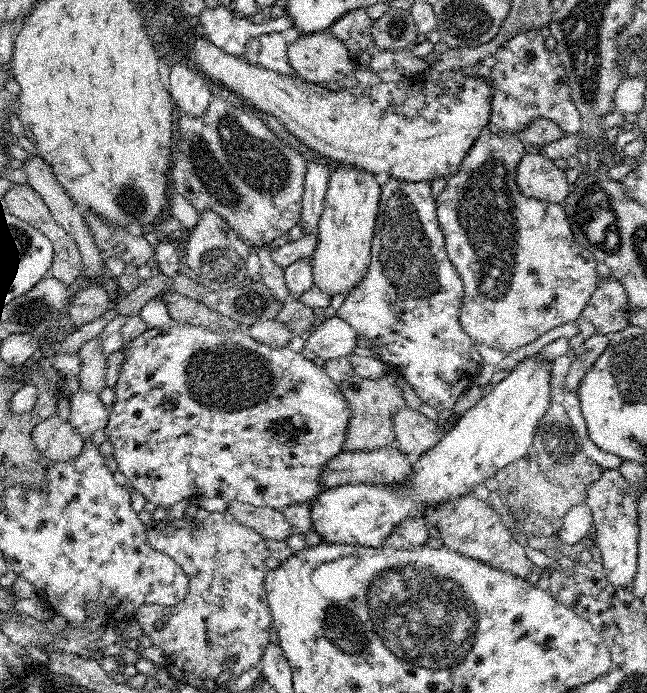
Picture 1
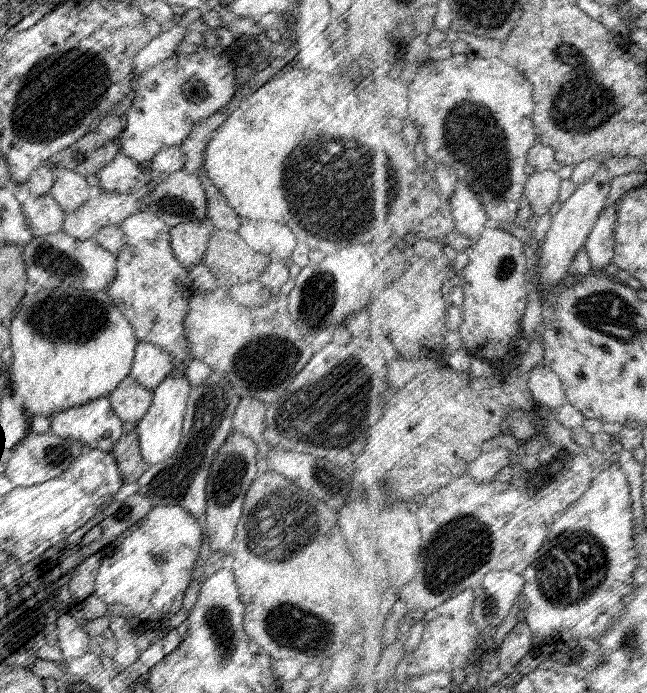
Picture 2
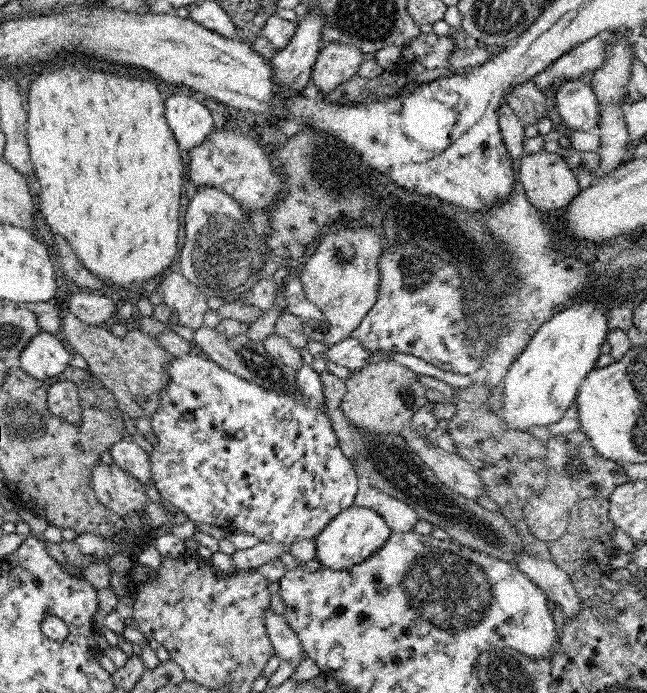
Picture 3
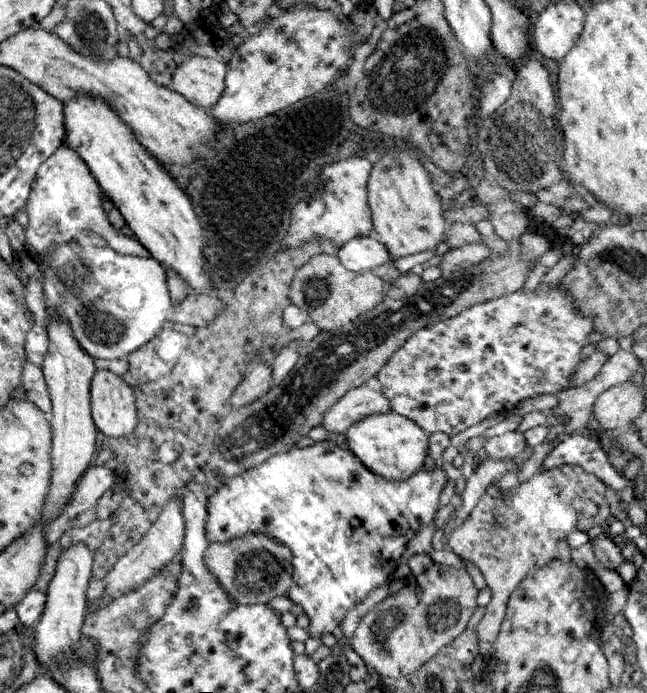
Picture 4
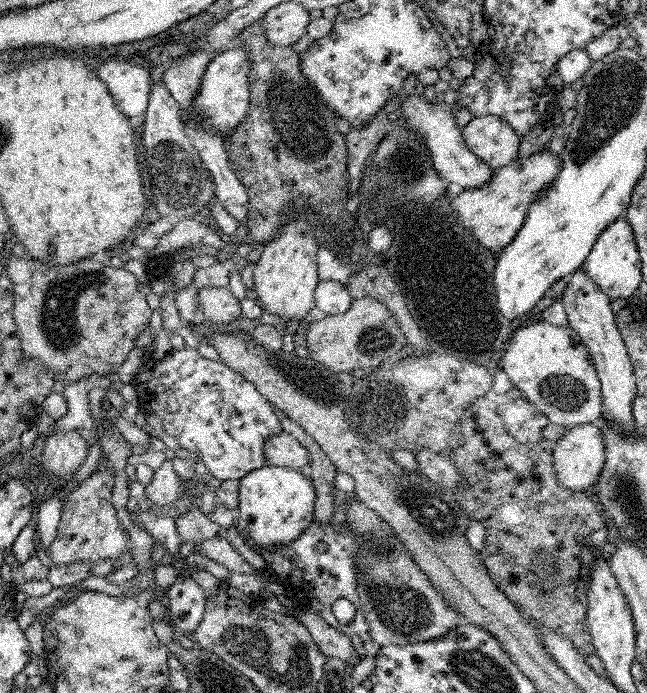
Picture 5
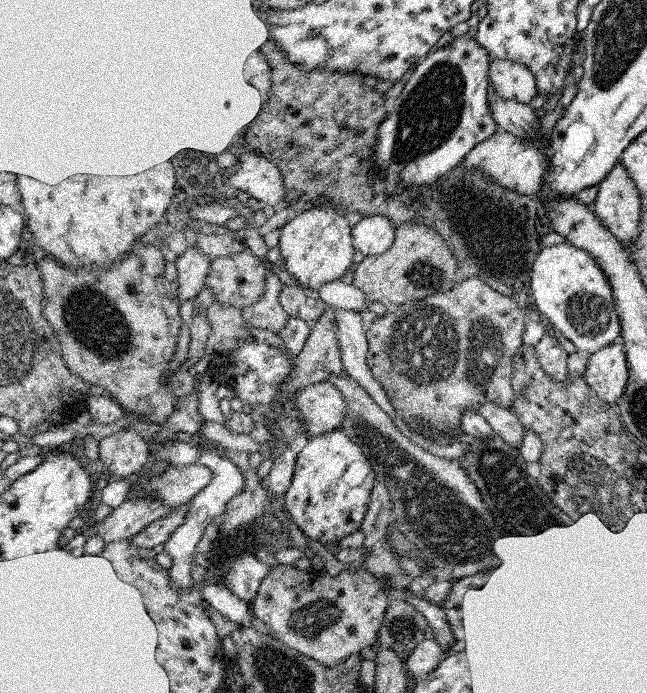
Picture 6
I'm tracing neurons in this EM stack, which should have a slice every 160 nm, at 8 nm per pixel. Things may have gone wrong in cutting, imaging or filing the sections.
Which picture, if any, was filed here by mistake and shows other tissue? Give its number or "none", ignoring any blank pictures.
2

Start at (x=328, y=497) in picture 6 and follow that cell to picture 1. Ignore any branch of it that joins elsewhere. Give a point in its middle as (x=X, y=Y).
(x=503, y=427)

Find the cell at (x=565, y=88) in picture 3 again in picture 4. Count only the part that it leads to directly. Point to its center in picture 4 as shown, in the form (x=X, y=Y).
(x=148, y=3)

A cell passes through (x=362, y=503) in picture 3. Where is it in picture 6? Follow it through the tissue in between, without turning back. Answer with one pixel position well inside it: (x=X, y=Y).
(x=321, y=406)

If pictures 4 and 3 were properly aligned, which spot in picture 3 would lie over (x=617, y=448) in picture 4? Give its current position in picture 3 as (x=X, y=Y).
(x=130, y=552)

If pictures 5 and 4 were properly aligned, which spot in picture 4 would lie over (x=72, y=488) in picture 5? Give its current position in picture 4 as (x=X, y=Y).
(x=599, y=451)

